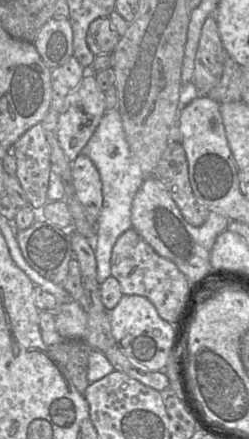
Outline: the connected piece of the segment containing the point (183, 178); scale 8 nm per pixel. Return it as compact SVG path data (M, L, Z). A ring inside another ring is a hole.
M167 144L152 176L163 184L187 223L204 224L210 211L193 194L182 144Z

